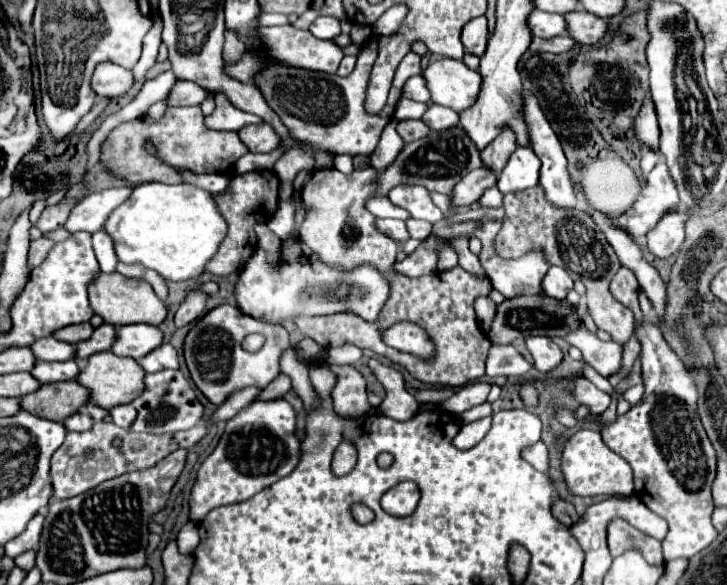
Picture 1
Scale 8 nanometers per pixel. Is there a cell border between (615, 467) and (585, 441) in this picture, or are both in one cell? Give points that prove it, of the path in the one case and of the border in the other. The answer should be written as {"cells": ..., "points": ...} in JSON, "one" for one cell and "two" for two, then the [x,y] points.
{"cells":"one","points":[[596,459]]}

